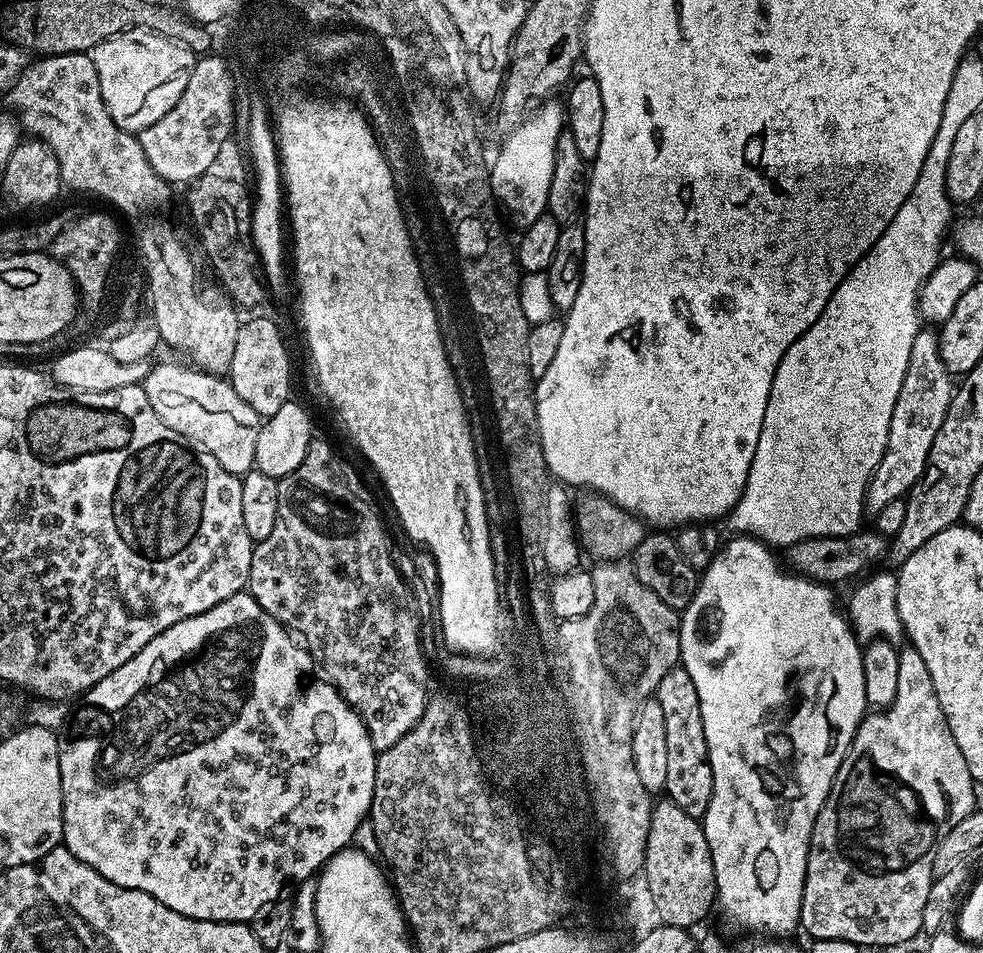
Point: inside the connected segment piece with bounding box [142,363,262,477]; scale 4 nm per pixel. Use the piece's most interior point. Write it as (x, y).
(205, 409)

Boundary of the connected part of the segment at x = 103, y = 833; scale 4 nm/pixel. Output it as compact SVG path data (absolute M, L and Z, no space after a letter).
M247 591L234 594L230 598L218 602L218 606L214 606L202 614L194 614L190 618L170 626L162 634L158 634L139 654L134 658L130 658L130 662L118 666L118 670L114 670L106 678L99 680L94 687L83 693L82 699L79 701L81 704L80 709L76 712L76 721L73 722L72 729L68 732L68 741L66 739L63 741L60 750L60 789L62 790L62 802L64 803L62 806L62 822L64 823L63 847L67 848L70 854L74 854L74 858L78 858L83 864L90 866L98 874L102 874L102 878L106 878L123 888L142 890L146 894L158 898L158 902L162 902L162 906L170 906L170 910L178 910L178 914L186 914L195 920L251 922L254 914L258 914L258 910L267 908L269 904L277 903L283 897L280 895L283 894L284 887L287 884L292 884L295 880L308 882L308 879L310 879L309 881L311 881L337 852L345 851L351 845L348 844L351 840L353 843L354 837L361 829L362 825L360 823L363 820L365 823L372 807L374 774L376 773L376 757L378 755L378 749L370 742L368 727L364 725L360 715L347 704L344 697L340 695L339 690L329 684L327 679L319 678L320 680L316 680L312 684L312 668L314 669L314 661L309 656L307 648L297 643L289 629L279 624L270 614L266 614L266 610L262 606L258 606L258 602Z

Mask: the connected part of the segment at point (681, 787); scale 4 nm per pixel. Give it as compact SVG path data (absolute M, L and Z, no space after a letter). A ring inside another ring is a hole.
M683 666L671 668L655 690L654 699L662 706L666 722L666 782L663 791L686 814L703 818L712 797L712 771L702 730L698 690Z

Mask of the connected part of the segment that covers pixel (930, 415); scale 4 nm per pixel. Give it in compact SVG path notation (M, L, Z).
M921 327L914 338L914 346L910 346L910 366L906 366L906 378L902 378L902 390L898 390L898 402L894 402L894 414L890 414L886 450L864 495L864 511L869 517L886 511L896 499L907 497L918 478L922 478L930 446L934 446L934 434L938 434L946 418L953 391L954 380L942 360L937 329Z

